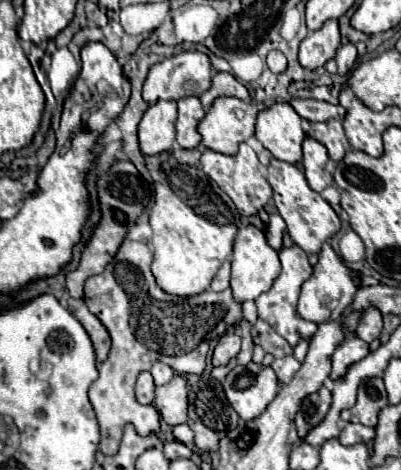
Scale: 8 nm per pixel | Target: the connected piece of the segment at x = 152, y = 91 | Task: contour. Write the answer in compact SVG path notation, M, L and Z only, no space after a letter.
M181 52L181 54L175 54L155 66L151 66L145 86L143 86L143 98L149 104L155 104L155 100L181 100L181 98L189 98L189 96L201 96L205 90L211 88L211 76L213 76L213 66L211 66L207 54Z

